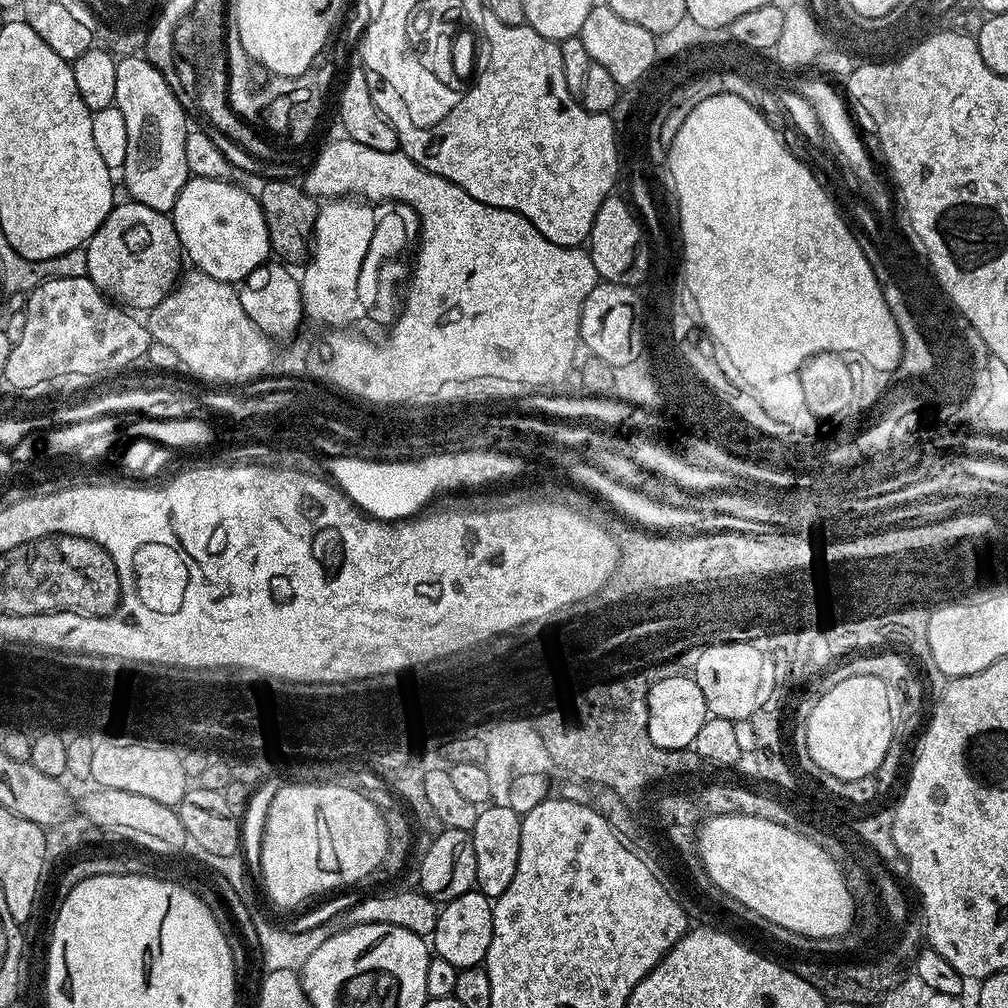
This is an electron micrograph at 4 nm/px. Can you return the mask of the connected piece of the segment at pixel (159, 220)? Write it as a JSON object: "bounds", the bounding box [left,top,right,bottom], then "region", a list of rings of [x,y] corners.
{"bounds":[88,202,182,310],"region":[[[135,202],[117,203],[111,214],[98,226],[98,230],[88,239],[88,279],[98,286],[105,296],[128,310],[151,310],[170,294],[181,279],[180,260],[182,249],[176,228],[172,224],[169,213],[150,210],[150,206],[142,206]]]}

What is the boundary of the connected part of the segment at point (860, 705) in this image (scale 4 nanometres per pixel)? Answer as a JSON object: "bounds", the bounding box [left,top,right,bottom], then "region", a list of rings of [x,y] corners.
{"bounds":[806,674,891,780],"region":[[[870,674],[845,678],[822,694],[806,722],[810,756],[822,770],[844,780],[864,779],[875,774],[891,740],[890,694],[886,694],[886,682]]]}

